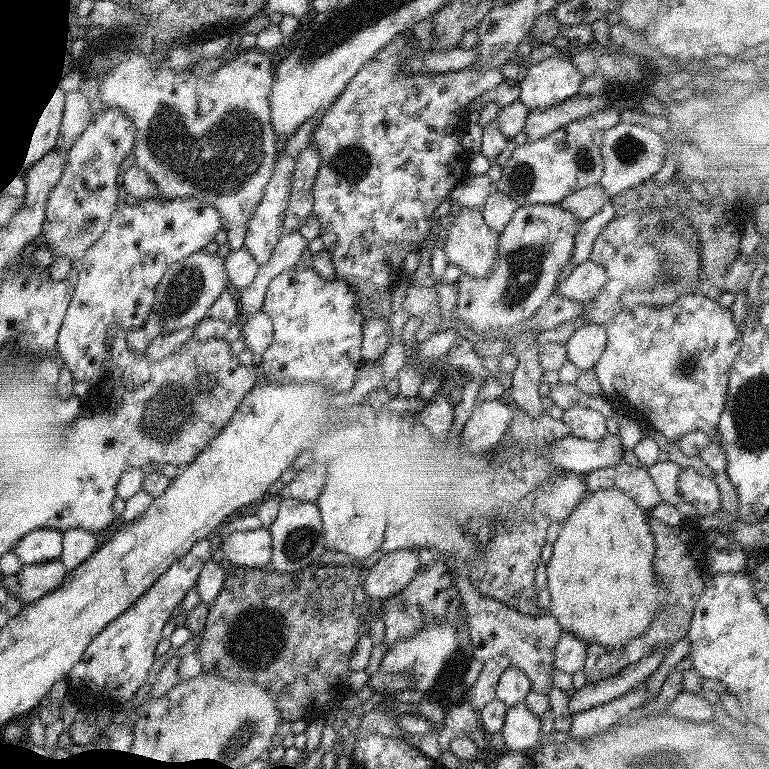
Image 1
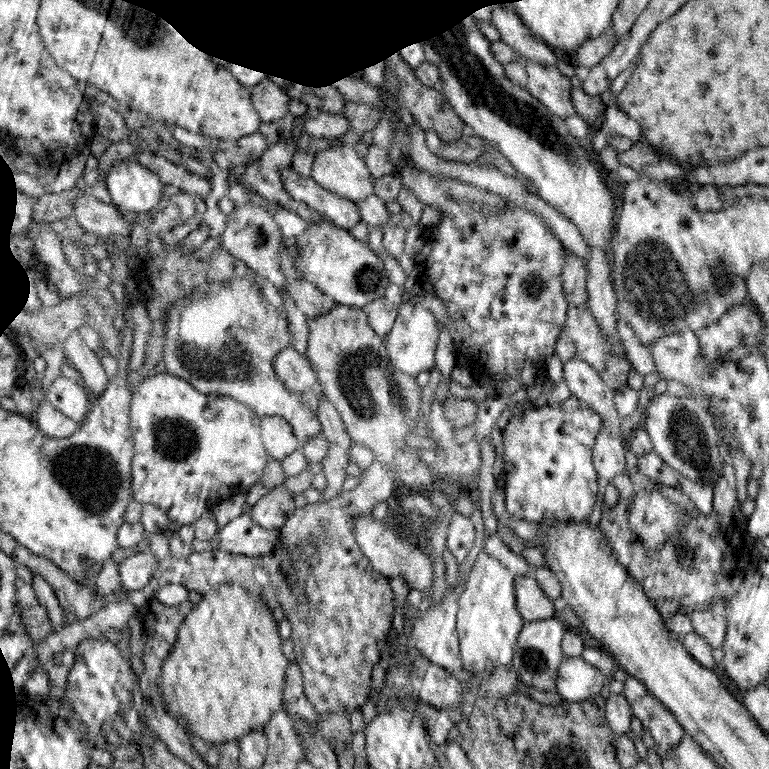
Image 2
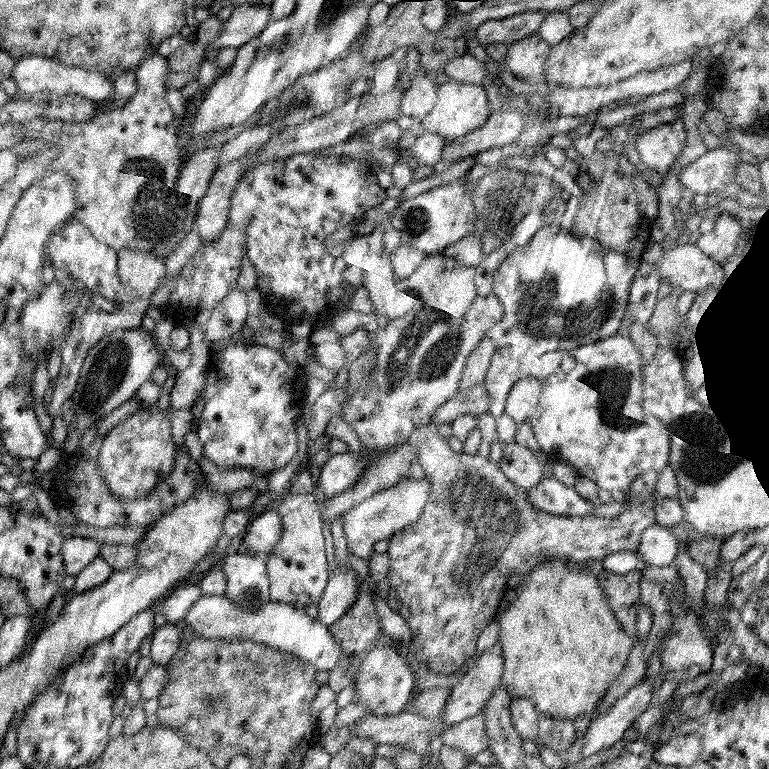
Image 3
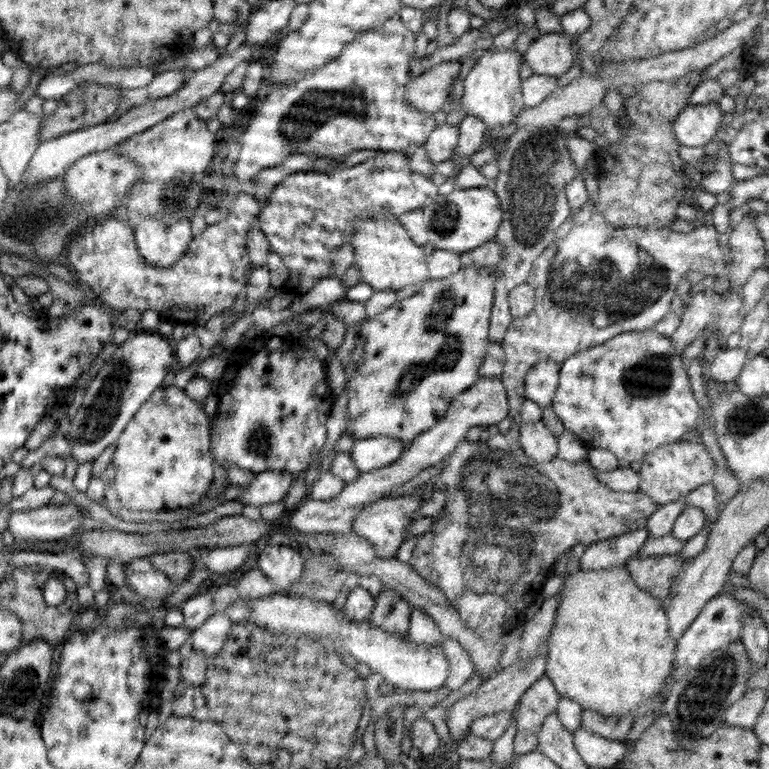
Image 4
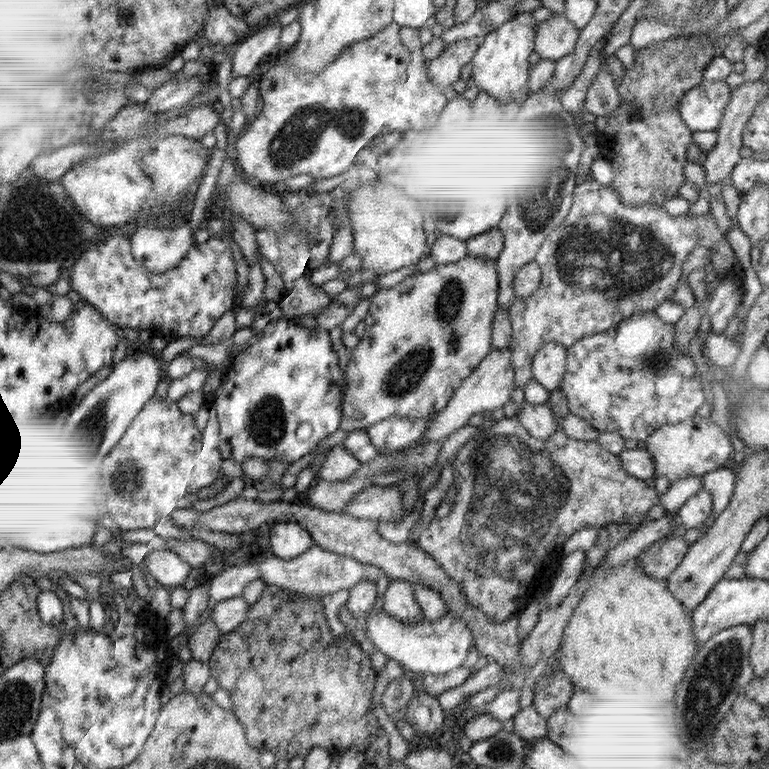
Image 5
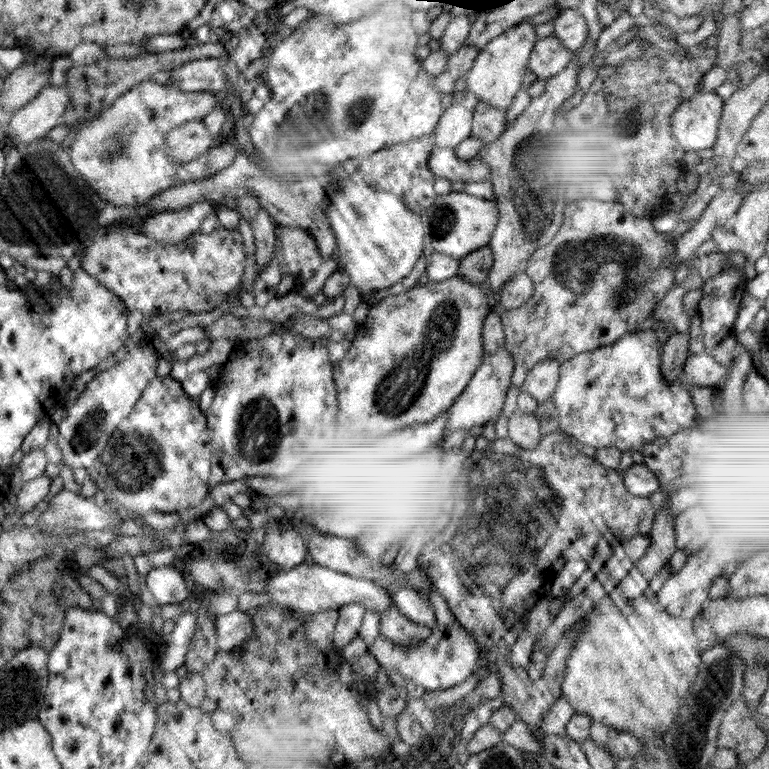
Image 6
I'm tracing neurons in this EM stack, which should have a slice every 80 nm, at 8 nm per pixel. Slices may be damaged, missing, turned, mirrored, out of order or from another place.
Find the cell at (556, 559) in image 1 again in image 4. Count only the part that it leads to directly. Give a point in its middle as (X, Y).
(611, 651)

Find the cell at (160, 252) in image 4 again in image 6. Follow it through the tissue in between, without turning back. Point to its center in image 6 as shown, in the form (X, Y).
(174, 227)

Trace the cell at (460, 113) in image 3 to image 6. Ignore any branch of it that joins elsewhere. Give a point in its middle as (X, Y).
(496, 78)

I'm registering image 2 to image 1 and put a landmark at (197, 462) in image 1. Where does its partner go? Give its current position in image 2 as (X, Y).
(650, 601)

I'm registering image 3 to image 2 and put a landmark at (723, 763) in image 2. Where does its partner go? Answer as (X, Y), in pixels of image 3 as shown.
(52, 688)

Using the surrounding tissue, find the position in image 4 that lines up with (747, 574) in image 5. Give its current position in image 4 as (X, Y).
(740, 590)

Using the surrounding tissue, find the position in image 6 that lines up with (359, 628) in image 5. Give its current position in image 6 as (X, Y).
(352, 644)

